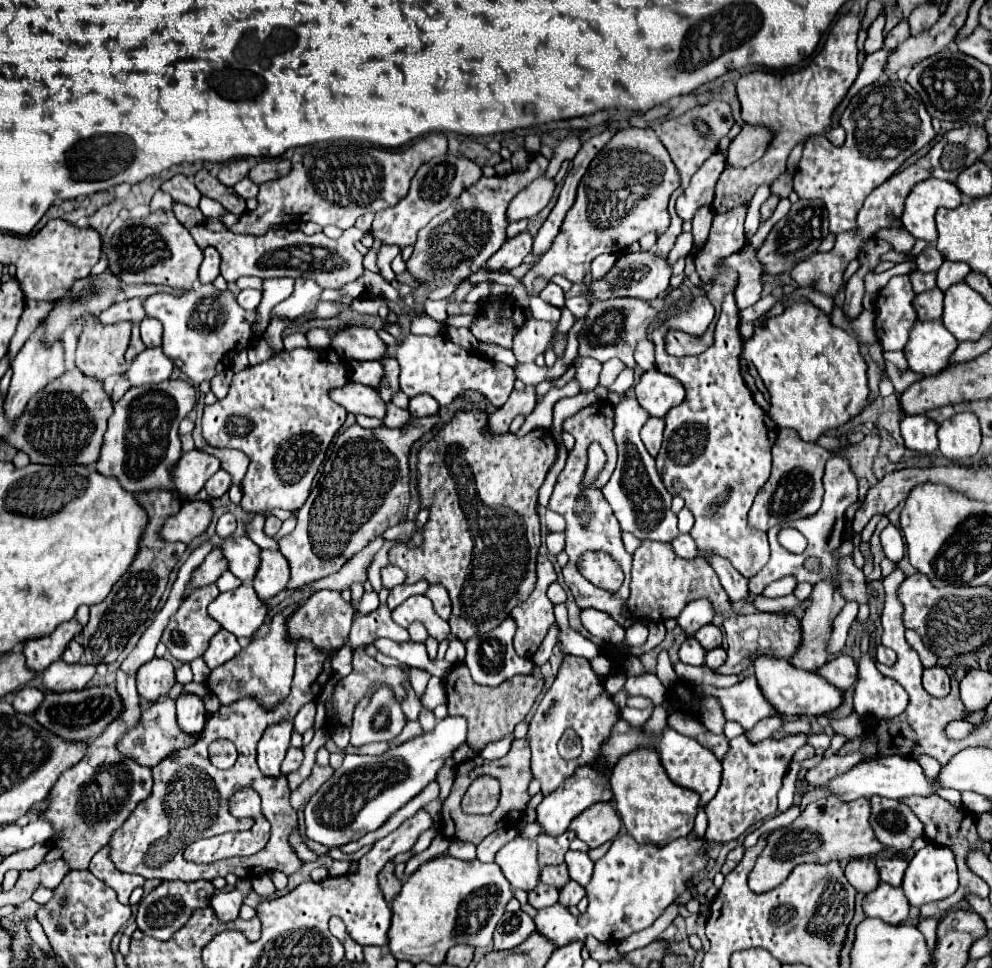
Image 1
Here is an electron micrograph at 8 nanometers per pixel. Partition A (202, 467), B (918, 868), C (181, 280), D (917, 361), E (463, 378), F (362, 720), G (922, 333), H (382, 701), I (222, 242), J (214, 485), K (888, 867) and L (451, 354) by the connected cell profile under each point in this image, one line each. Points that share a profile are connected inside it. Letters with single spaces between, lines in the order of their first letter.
A
B
C
D G
E L
F H
I
J
K

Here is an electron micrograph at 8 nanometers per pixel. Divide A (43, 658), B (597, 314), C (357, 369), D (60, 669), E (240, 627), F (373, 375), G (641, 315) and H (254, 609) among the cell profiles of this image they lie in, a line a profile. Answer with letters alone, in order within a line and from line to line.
A
B G
C F
D
E H

